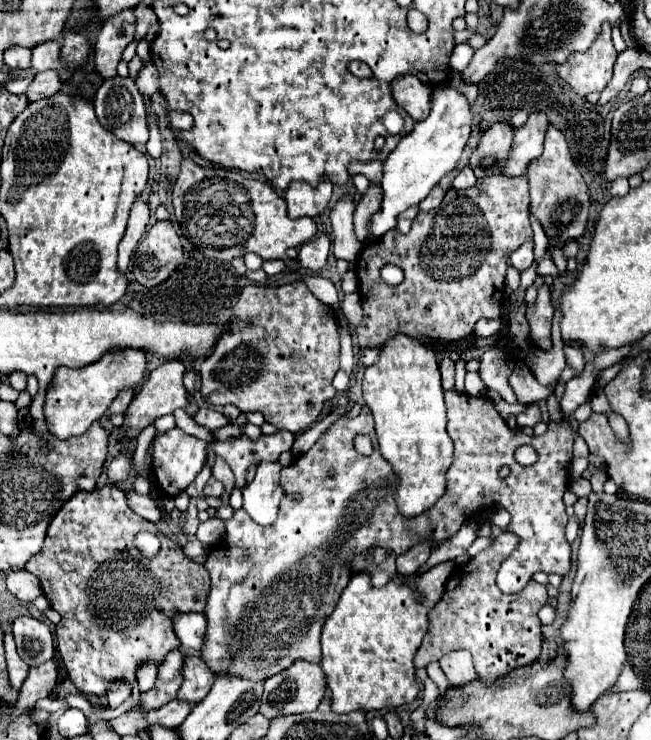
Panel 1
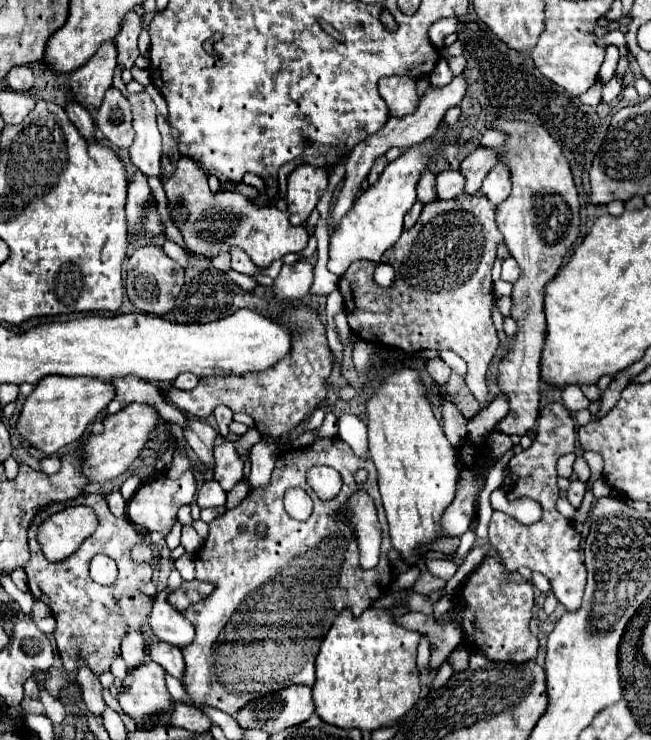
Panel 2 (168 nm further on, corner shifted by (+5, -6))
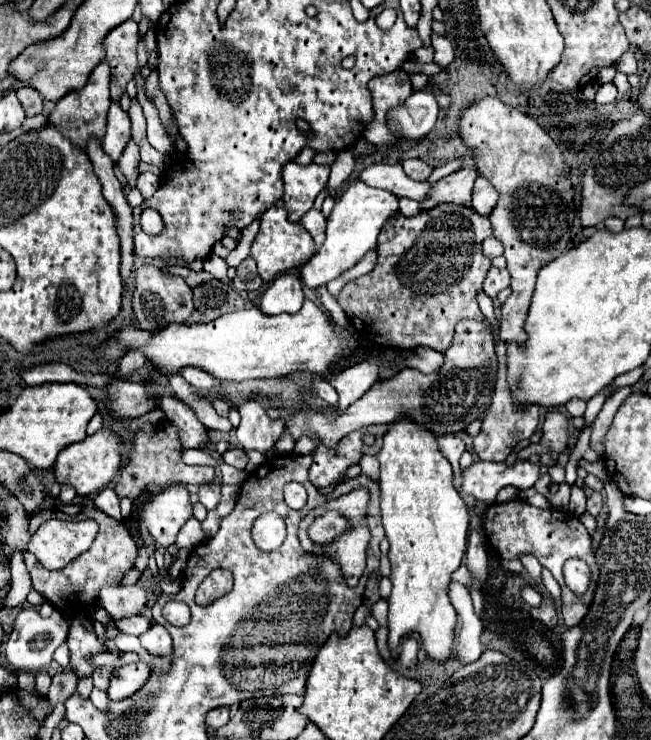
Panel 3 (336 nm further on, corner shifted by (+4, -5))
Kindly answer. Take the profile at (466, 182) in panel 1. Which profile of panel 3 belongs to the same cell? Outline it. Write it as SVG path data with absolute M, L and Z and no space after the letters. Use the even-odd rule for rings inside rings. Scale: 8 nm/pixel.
M370 165L360 173L360 181L364 181L370 187L382 187L388 191L394 191L398 197L408 197L418 203L424 203L428 199L428 193L432 191L432 183L428 181L410 181L410 177L404 173L402 165Z

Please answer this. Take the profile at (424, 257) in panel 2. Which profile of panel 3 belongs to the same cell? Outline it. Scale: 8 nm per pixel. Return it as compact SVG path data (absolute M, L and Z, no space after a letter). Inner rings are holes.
M440 203L428 211L420 211L414 219L394 215L378 237L378 261L374 269L348 281L338 297L338 303L356 331L376 345L390 349L412 349L424 345L444 353L452 345L458 321L484 321L476 295L482 291L482 281L490 269L490 259L482 253L482 241L486 237L492 237L490 219L464 205Z

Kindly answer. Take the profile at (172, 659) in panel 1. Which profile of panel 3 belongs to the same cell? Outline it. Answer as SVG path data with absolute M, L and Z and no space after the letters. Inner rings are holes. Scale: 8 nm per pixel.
M138 661L138 663L128 663L120 669L116 669L110 675L110 687L108 687L108 697L112 701L122 701L134 695L152 675L152 669Z

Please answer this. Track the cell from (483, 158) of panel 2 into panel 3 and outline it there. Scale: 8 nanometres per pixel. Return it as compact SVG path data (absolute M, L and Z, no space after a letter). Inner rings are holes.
M462 167L462 169L454 171L454 173L450 173L448 177L434 183L428 201L424 201L420 207L430 209L430 207L436 207L438 203L470 205L474 181L478 179L478 175L480 173L474 171L474 167Z

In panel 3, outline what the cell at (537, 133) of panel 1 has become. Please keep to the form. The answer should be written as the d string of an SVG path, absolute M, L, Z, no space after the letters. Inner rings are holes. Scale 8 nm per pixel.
M478 177L476 185L474 185L474 195L472 195L472 207L480 213L480 215L490 215L492 209L496 207L500 195L498 191L494 191L494 185L486 179L486 177Z

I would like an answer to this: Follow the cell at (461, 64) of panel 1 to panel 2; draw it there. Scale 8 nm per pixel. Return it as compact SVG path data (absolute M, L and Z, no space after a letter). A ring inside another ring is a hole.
M441 58L441 60L437 62L437 66L435 66L433 72L429 74L429 78L431 78L431 86L433 86L433 88L447 86L447 84L453 80L453 74L451 74L451 70L449 70L445 58Z

